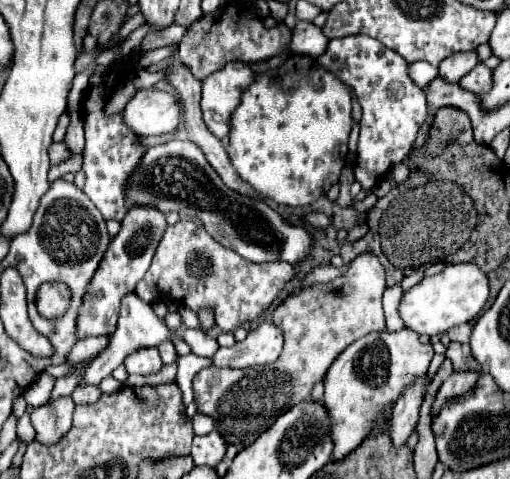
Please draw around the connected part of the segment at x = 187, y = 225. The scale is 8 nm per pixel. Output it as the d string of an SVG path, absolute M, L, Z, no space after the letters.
M183 218L177 224L167 226L147 274L135 286L135 294L147 304L153 304L161 300L161 292L175 292L175 302L185 302L193 312L201 306L213 308L217 328L233 332L241 324L255 320L291 278L291 264L249 262L237 252L217 244L201 224Z

